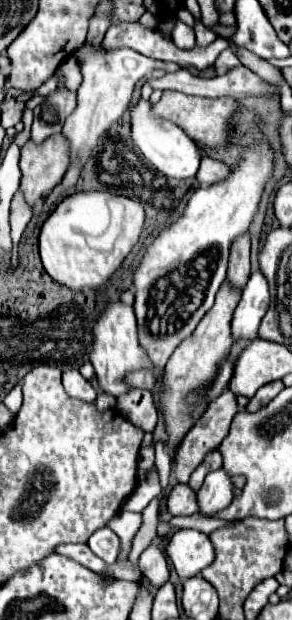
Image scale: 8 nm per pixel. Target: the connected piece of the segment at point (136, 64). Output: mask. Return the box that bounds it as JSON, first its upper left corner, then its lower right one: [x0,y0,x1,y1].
[62,43,180,167]

